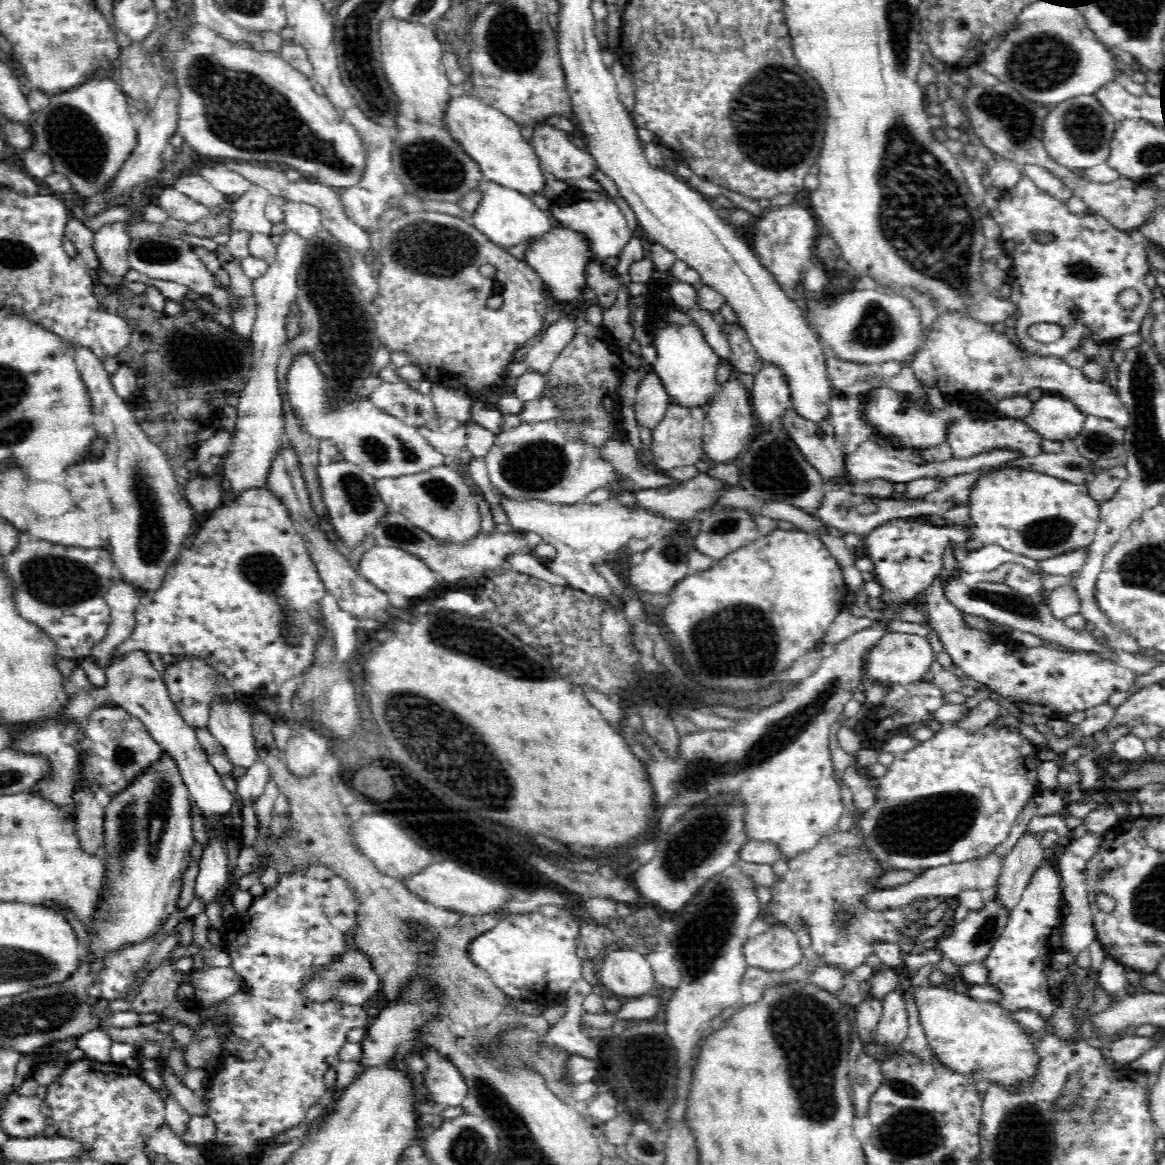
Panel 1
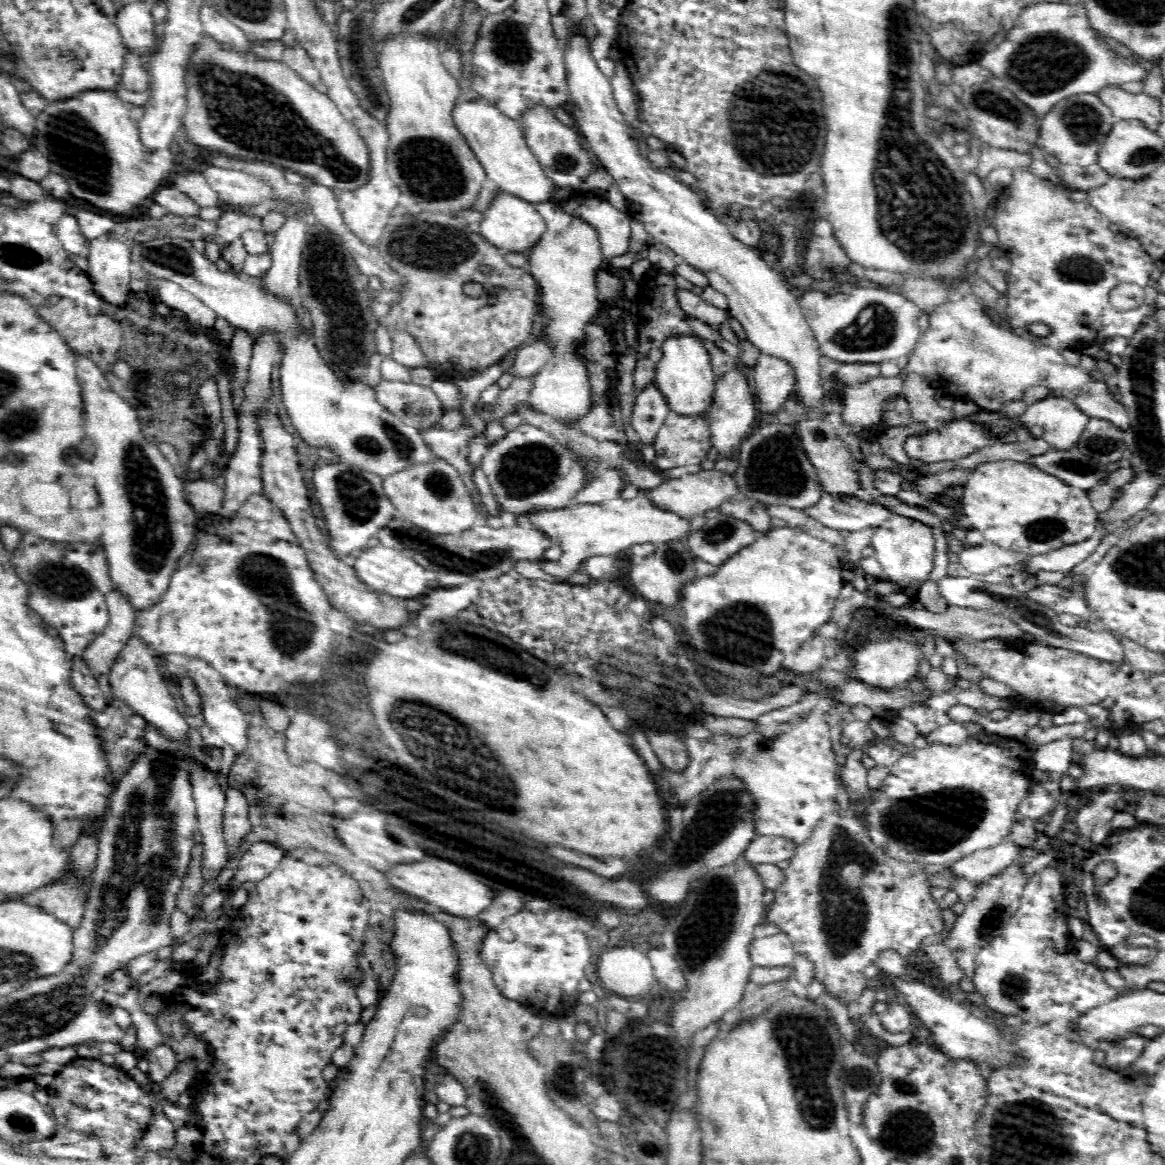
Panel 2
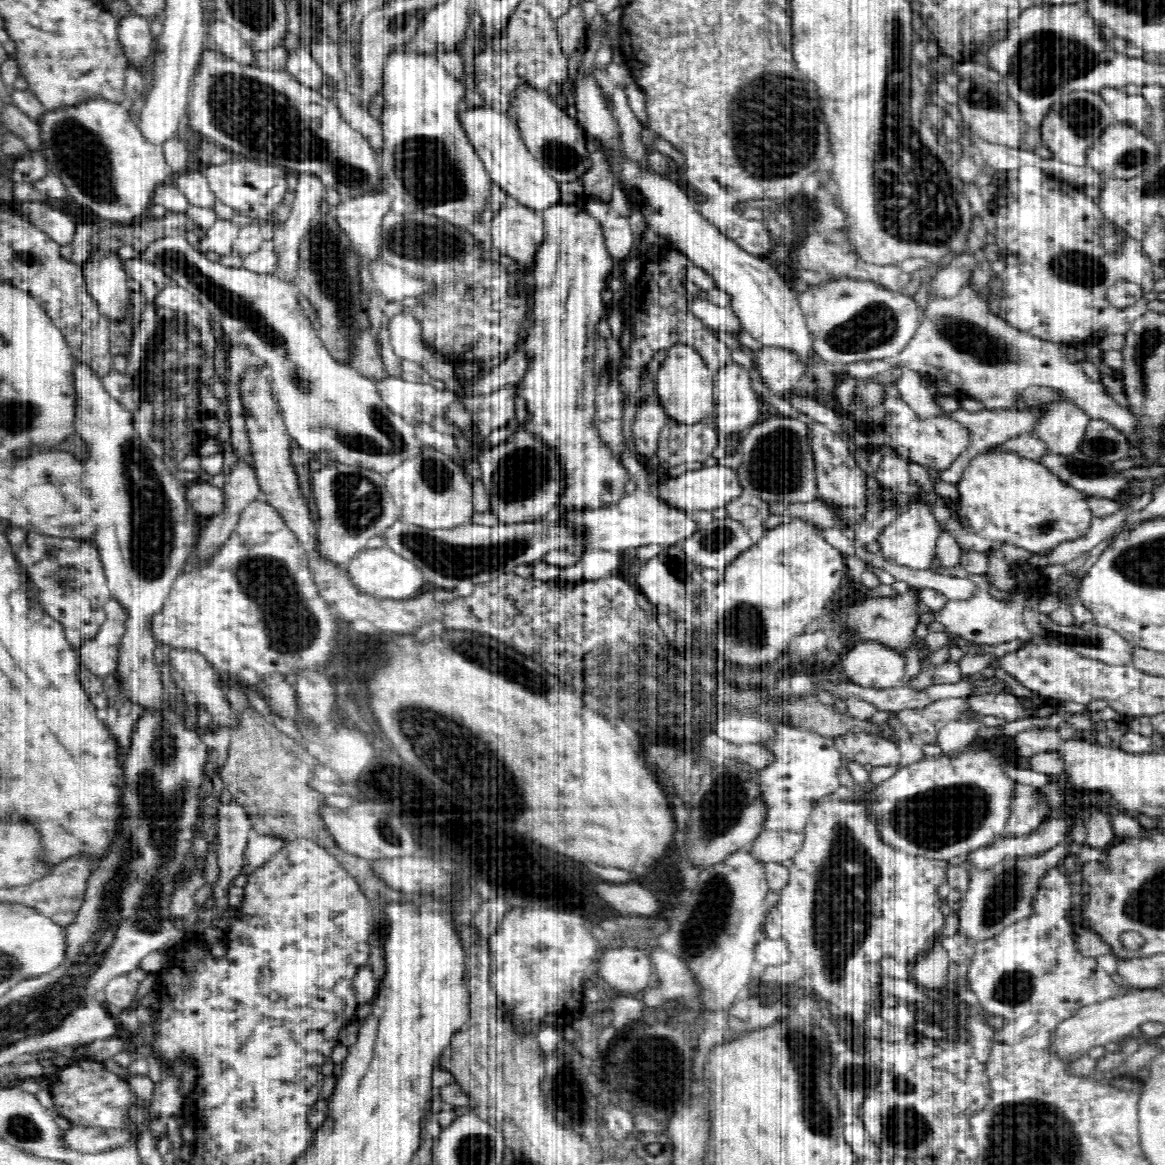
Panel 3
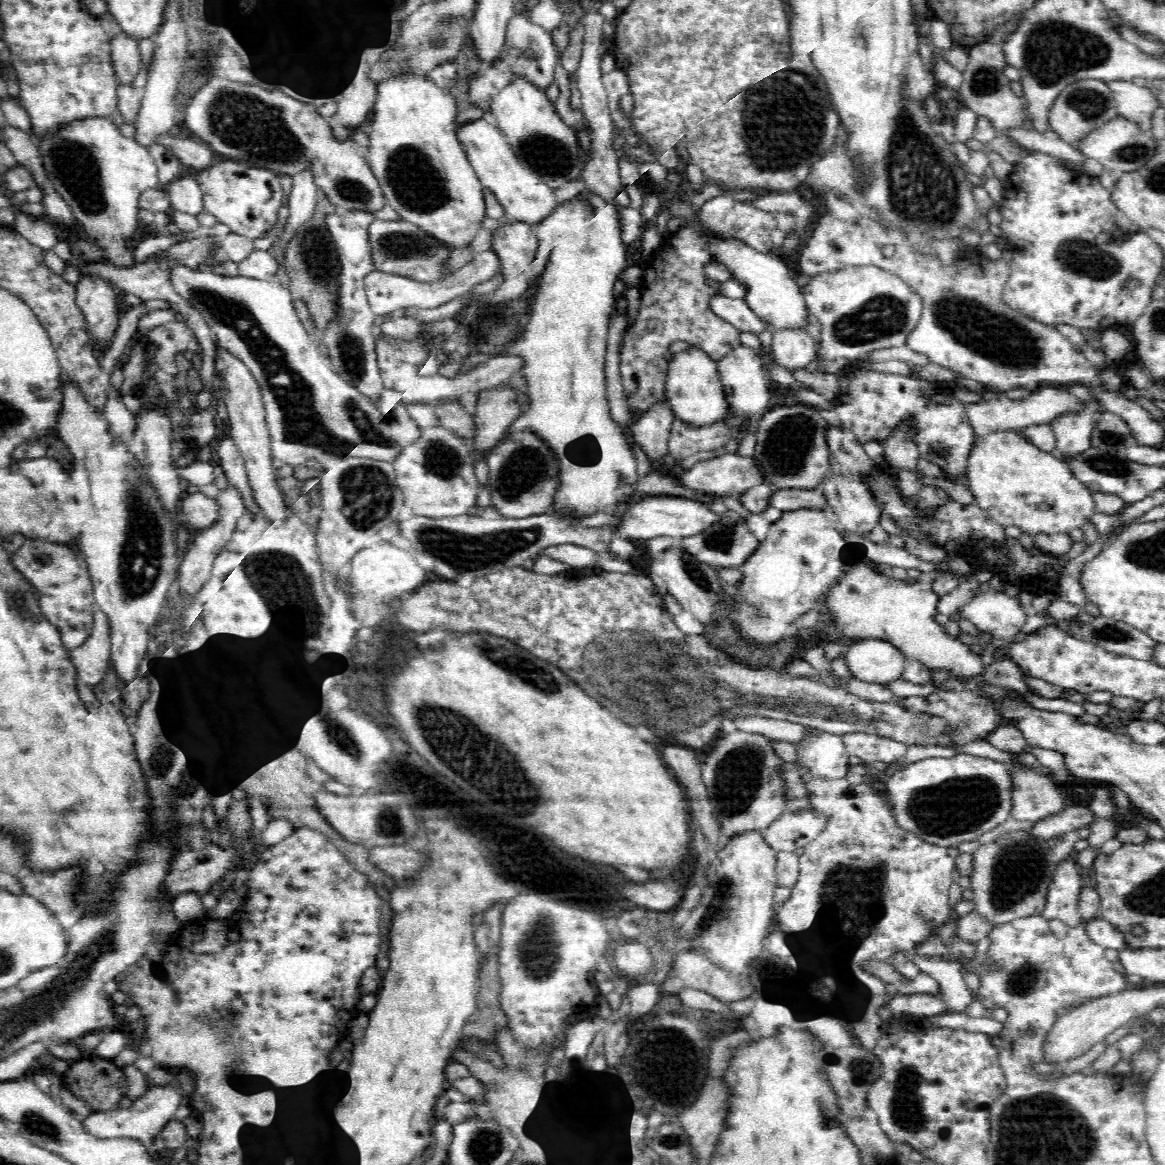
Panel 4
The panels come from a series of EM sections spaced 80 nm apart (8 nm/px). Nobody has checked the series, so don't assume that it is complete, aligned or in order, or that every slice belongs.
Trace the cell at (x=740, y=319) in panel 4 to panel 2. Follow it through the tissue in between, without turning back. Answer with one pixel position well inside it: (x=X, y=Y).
(x=690, y=300)

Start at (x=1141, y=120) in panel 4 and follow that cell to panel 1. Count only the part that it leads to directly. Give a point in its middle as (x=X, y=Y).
(x=1125, y=107)

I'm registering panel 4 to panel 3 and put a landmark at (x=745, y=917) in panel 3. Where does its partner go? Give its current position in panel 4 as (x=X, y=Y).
(x=754, y=909)

